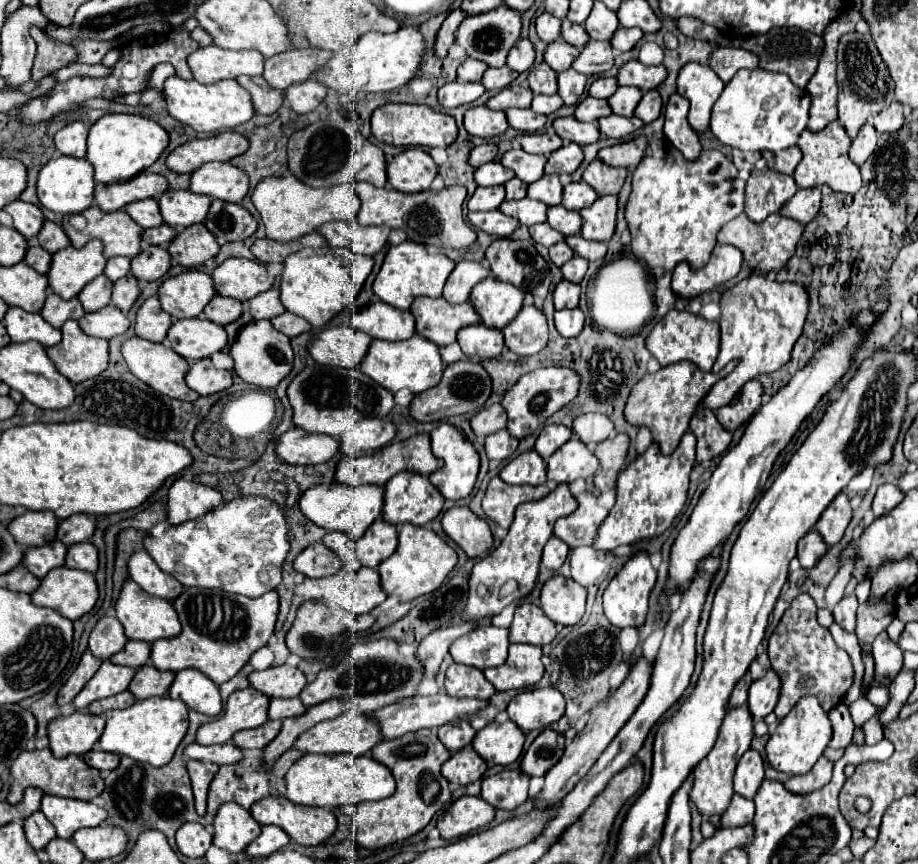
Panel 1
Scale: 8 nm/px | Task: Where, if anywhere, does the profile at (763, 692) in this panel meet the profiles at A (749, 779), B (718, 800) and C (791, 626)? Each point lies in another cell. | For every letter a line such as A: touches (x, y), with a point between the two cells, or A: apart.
A: apart
B: touches (750, 712)
C: touches (780, 686)

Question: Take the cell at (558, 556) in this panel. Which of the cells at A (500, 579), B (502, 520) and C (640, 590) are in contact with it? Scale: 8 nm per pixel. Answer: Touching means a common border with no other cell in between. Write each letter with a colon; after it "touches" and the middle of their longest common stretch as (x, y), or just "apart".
A: touches (542, 549)
B: apart
C: apart

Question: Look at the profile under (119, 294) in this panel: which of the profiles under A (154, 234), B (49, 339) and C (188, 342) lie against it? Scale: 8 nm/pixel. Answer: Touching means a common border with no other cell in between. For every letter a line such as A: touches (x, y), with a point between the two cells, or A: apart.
A: apart
B: apart
C: apart

